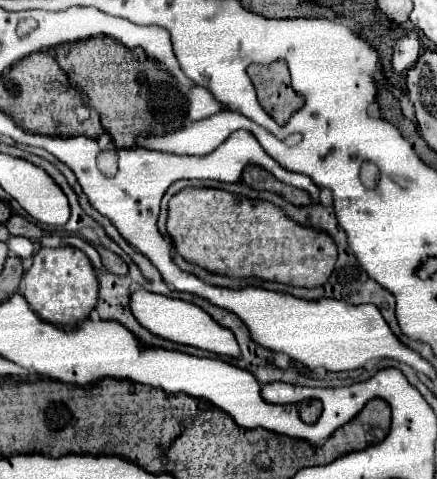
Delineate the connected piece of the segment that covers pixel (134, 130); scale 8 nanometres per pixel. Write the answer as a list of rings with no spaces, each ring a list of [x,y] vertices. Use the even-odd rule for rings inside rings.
[[[90,37],[58,45],[56,61],[66,71],[70,85],[84,93],[84,105],[98,111],[116,147],[132,147],[138,135],[170,133],[188,121],[188,99],[180,93],[176,79],[140,47],[128,49],[110,37]]]

